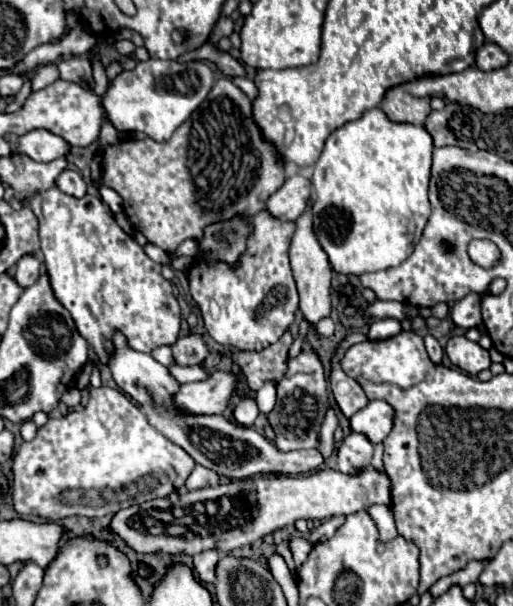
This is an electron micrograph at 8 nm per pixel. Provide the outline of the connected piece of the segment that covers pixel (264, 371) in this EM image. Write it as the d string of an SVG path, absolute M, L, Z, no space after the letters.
M287 332L283 338L261 352L231 352L229 356L239 364L239 370L251 390L259 390L265 380L279 382L285 376L287 350L293 344L293 336Z

